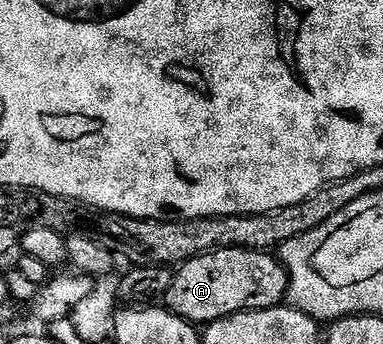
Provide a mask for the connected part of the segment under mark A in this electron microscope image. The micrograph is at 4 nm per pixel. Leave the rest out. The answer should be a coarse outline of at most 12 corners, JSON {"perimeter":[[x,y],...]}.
{"perimeter":[[214,249],[177,266],[164,305],[205,327],[283,304],[273,252]]}

